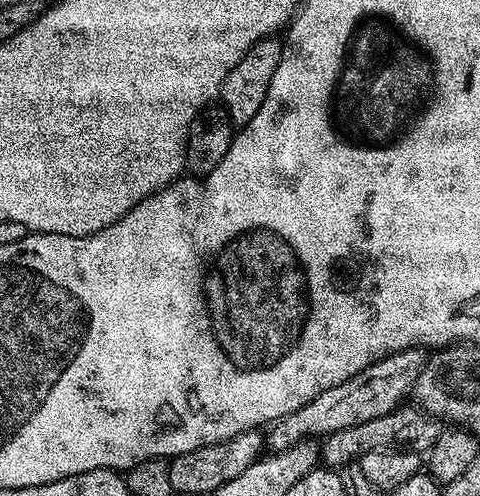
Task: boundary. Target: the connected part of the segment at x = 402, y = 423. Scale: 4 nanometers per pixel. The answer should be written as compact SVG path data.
M399 406L380 418L372 418L363 424L331 432L329 436L325 437L320 448L321 463L331 470L341 470L346 465L355 463L365 452L398 450L403 446L409 451L419 454L429 453L436 438L440 438L440 434L444 431L443 425L435 417L423 412L417 406L406 407Z

